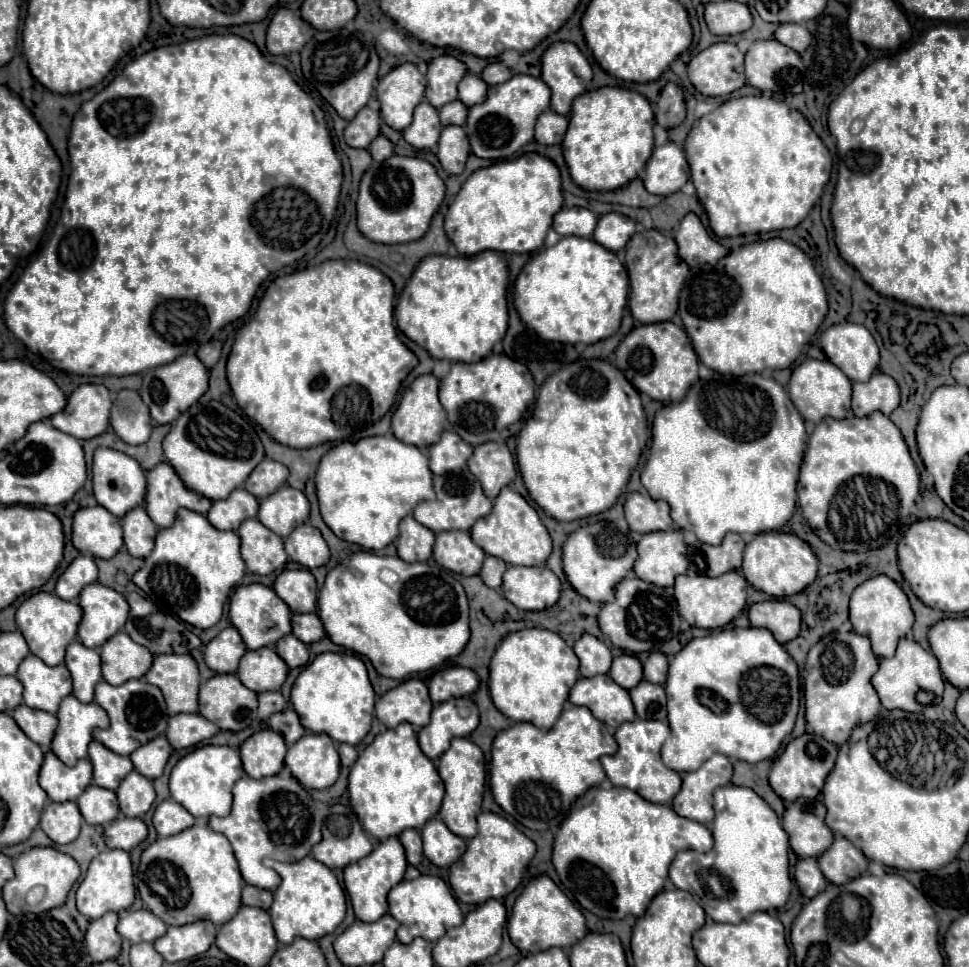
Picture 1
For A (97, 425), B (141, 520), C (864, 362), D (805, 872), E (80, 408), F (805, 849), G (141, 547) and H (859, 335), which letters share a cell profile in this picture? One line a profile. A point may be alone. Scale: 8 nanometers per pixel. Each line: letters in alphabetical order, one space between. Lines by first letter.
A E
B G
C H
D
F

